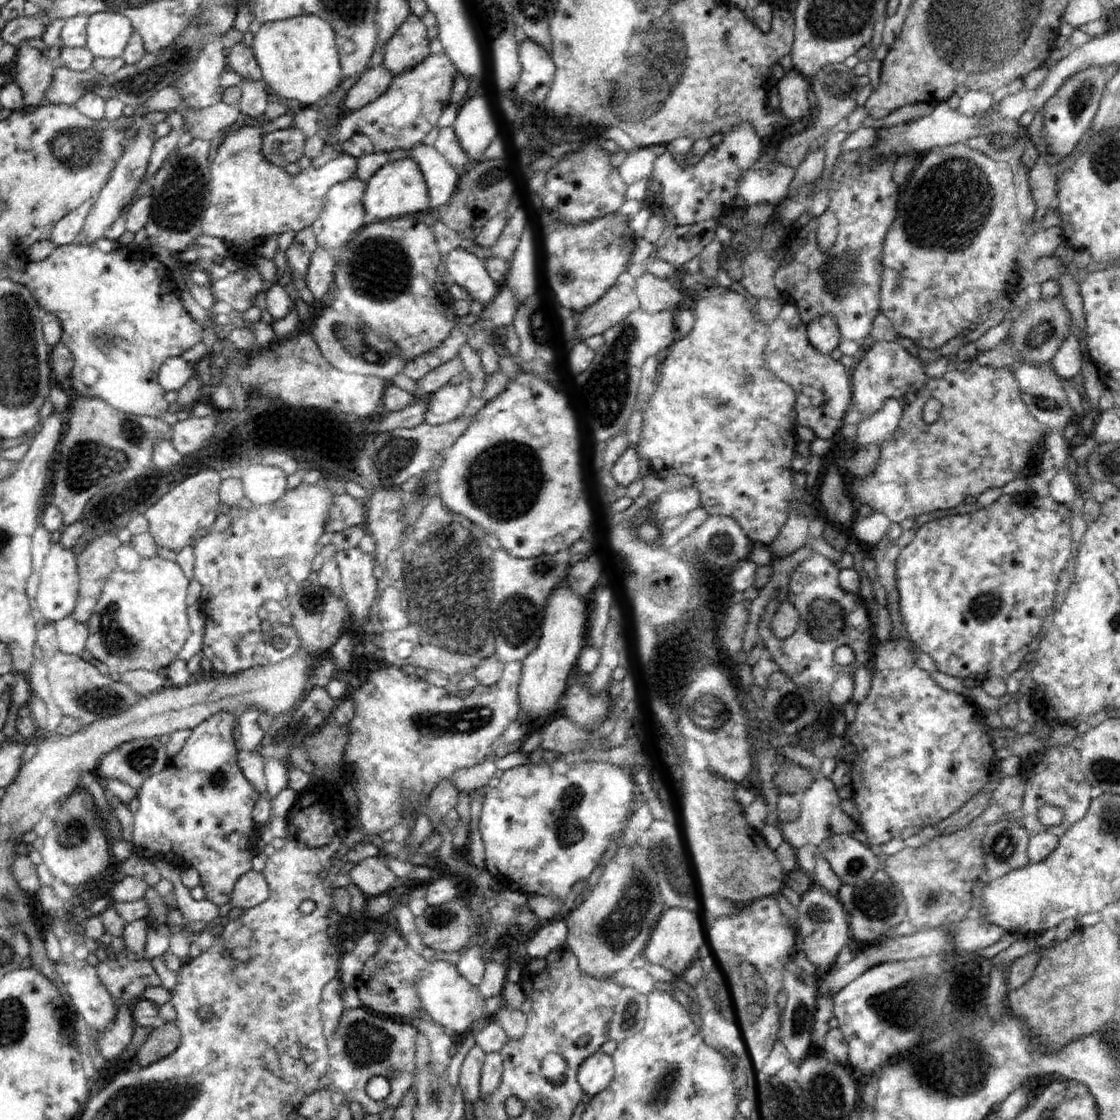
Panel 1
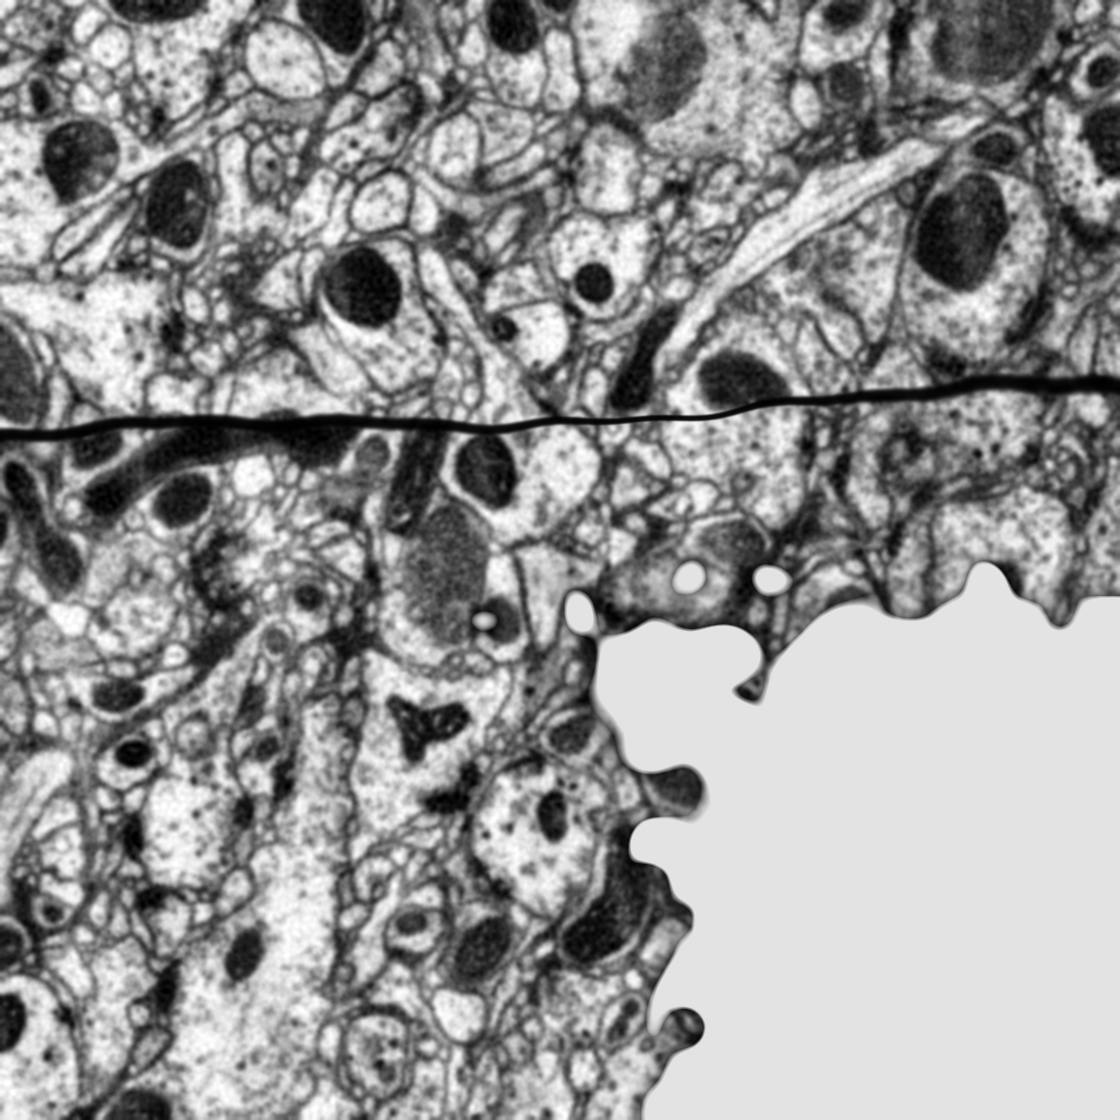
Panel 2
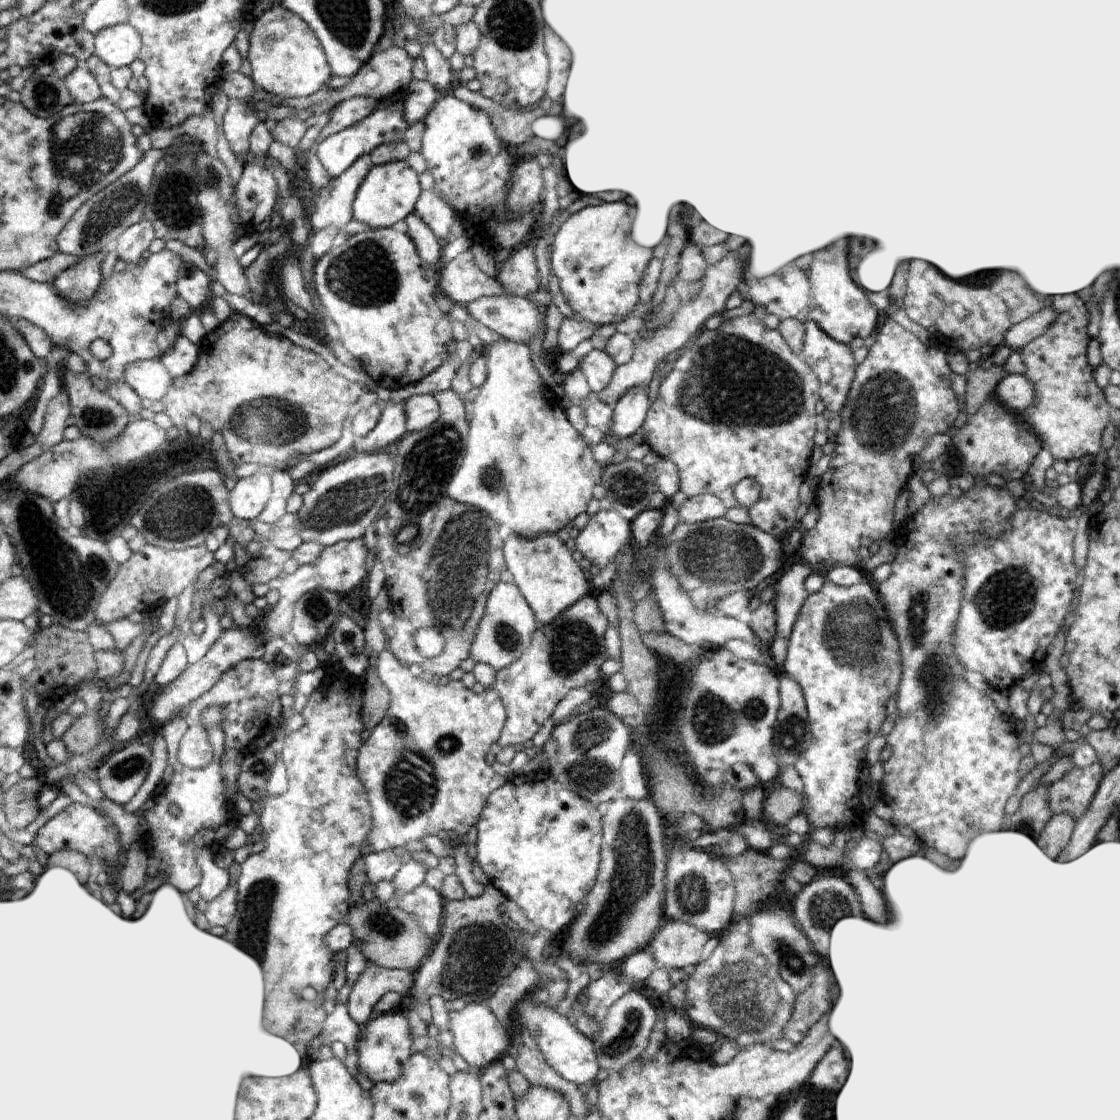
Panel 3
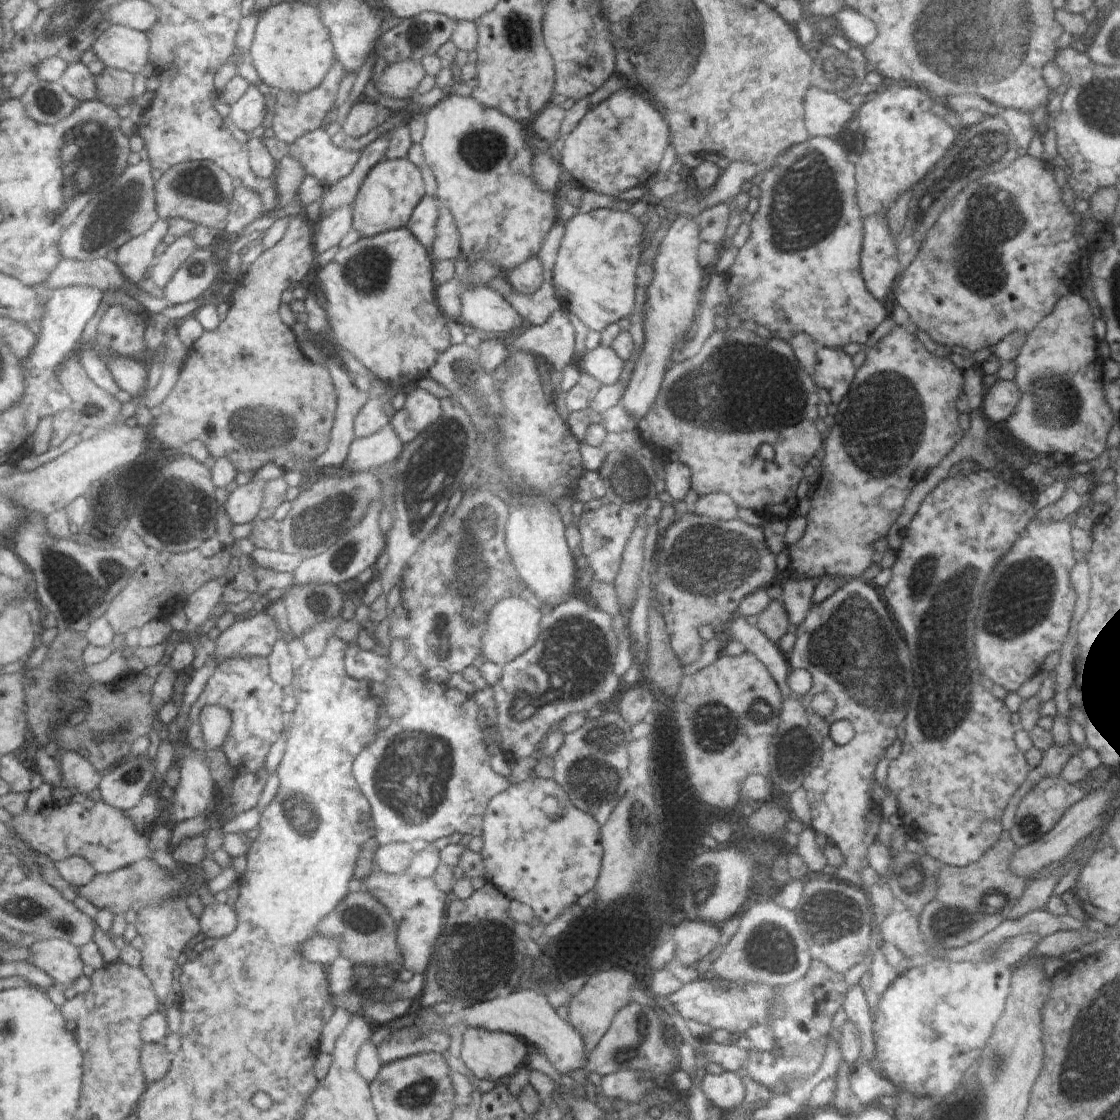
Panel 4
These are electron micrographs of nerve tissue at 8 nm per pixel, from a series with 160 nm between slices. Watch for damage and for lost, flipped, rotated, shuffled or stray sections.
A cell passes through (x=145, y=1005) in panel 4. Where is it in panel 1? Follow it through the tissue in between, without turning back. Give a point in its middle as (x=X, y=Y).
(x=125, y=978)

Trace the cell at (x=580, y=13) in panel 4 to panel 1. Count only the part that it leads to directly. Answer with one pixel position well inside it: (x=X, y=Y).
(x=535, y=83)

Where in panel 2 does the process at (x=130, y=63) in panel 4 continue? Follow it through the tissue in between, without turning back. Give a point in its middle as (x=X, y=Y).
(x=113, y=45)

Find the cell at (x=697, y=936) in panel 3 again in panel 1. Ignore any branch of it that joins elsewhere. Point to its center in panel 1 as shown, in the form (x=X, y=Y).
(x=678, y=938)

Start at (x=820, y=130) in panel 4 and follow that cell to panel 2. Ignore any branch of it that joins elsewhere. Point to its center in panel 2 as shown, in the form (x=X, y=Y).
(x=806, y=104)

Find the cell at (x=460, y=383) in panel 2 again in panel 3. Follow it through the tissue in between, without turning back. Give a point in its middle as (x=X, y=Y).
(x=439, y=381)

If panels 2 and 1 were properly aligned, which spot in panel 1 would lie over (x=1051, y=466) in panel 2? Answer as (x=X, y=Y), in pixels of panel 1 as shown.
(x=1048, y=485)

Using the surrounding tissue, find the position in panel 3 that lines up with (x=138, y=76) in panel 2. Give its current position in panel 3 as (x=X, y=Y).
(x=138, y=69)

